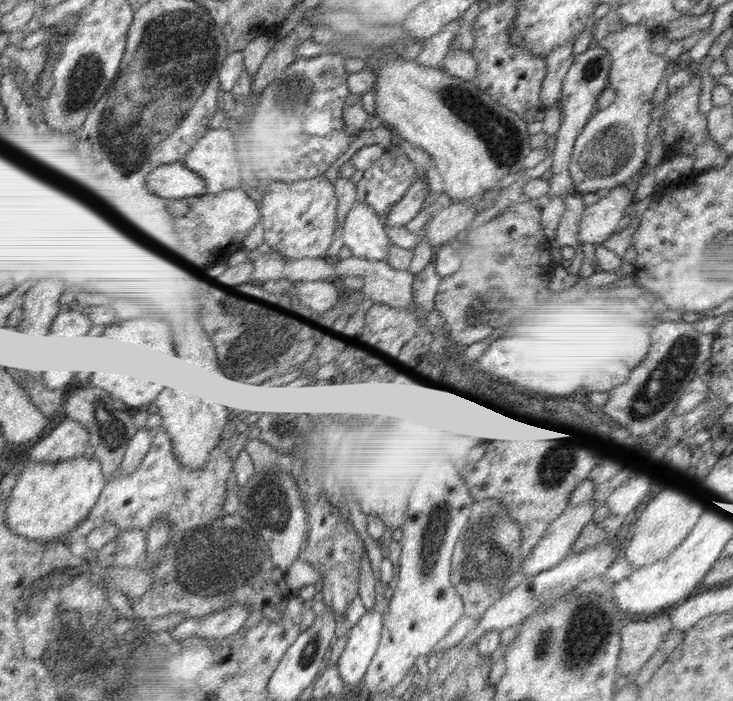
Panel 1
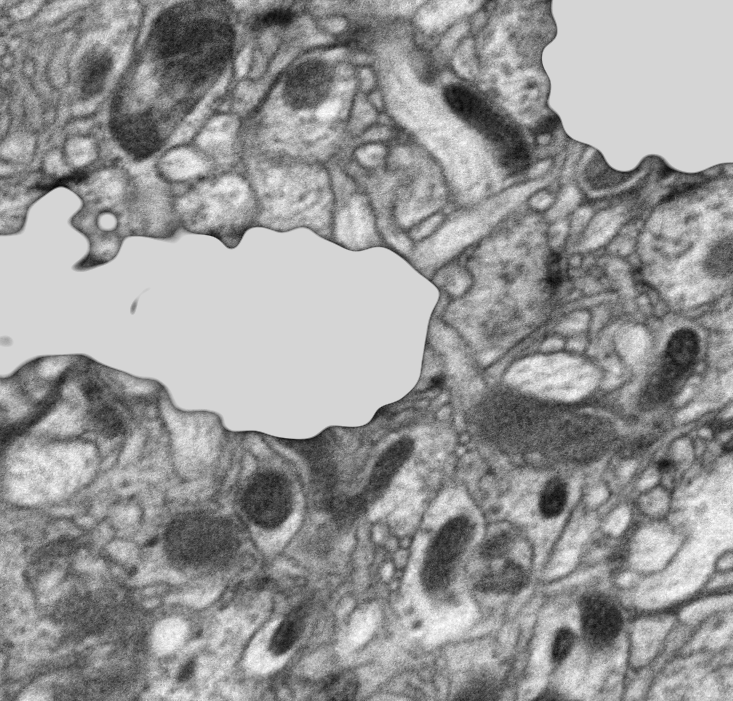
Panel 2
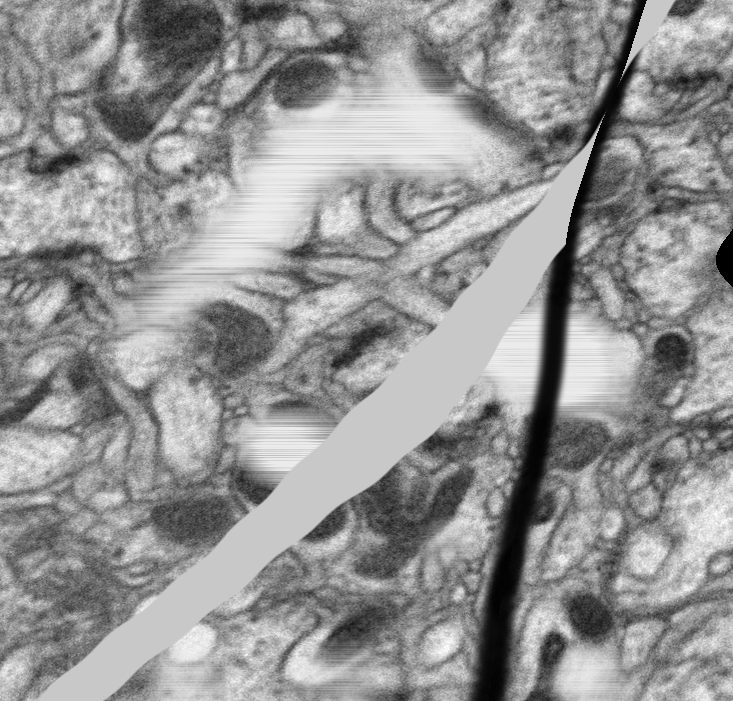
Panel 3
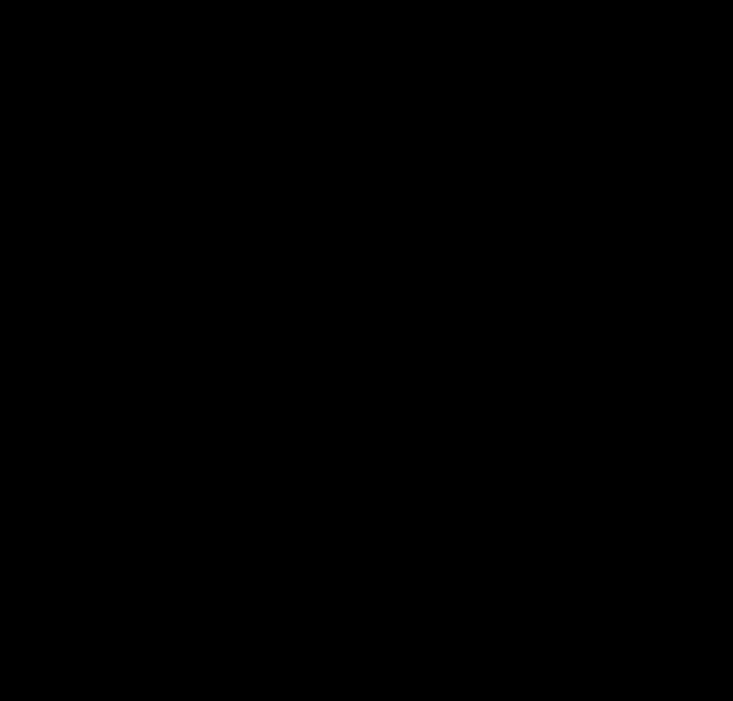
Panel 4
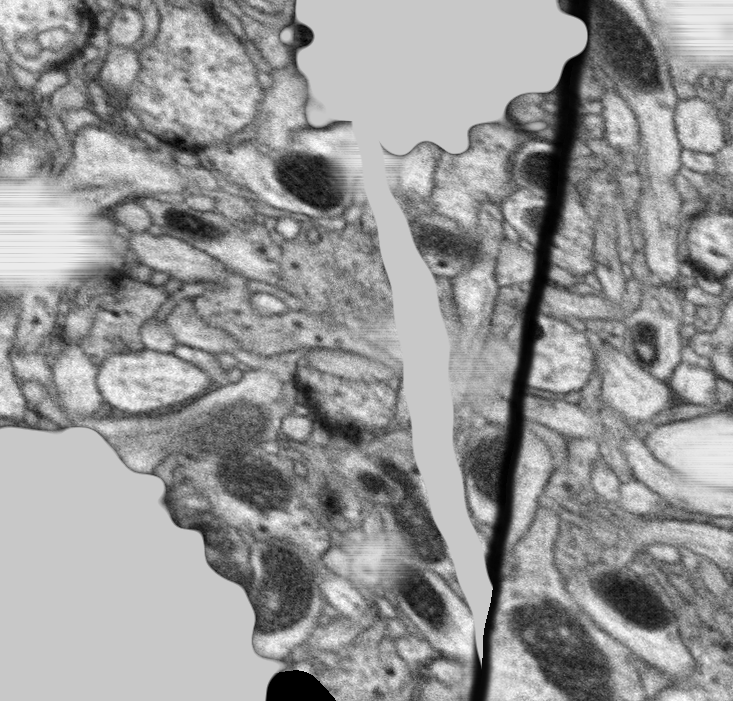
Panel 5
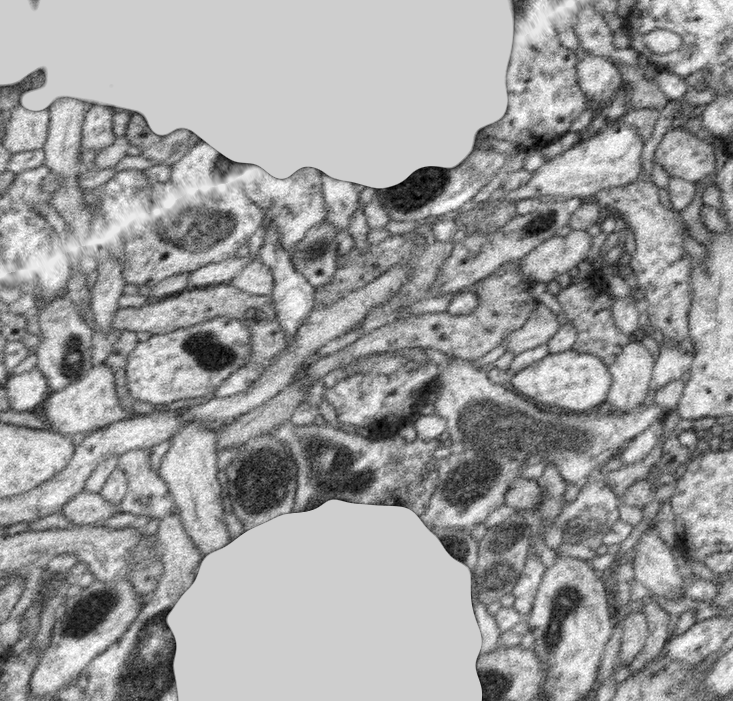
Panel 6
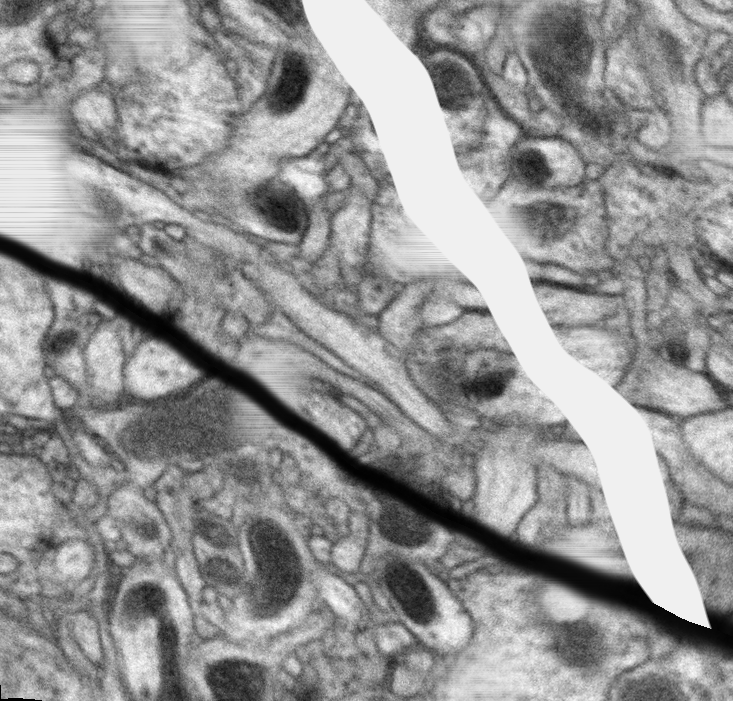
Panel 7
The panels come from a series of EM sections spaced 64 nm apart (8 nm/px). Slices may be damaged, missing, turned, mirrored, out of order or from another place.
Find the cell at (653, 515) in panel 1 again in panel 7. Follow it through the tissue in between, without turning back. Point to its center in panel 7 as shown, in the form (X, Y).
(73, 563)

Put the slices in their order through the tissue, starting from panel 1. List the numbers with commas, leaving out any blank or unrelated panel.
1, 2, 3, 7, 6, 5

